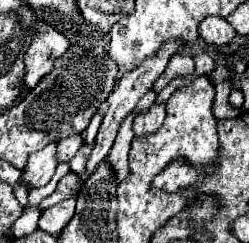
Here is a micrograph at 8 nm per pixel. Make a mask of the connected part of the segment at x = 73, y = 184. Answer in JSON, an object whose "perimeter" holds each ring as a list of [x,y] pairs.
{"perimeter":[[[70,171],[67,175],[65,175],[57,184],[55,191],[43,199],[41,201],[41,209],[47,209],[47,207],[51,207],[51,205],[55,205],[55,203],[59,203],[59,201],[65,201],[65,199],[69,199],[69,197],[75,197],[77,193],[79,193],[79,187],[77,187],[77,174]]]}

